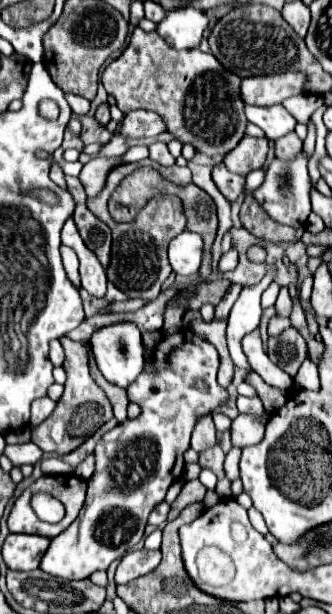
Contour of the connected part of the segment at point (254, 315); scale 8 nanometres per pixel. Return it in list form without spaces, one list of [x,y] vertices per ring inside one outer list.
[[[271,266],[261,280],[261,282],[255,286],[244,287],[230,312],[230,318],[228,318],[228,330],[226,330],[226,336],[228,336],[228,348],[230,348],[230,356],[234,360],[234,364],[238,368],[244,368],[250,372],[250,364],[242,352],[242,336],[246,336],[248,332],[252,332],[258,324],[262,316],[261,296],[264,290],[273,282],[273,278],[276,275],[275,266]]]

